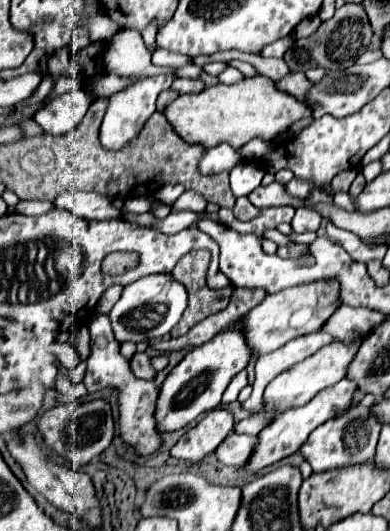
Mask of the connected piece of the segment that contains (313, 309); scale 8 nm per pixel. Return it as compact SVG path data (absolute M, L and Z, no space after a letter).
M317 281L307 285L297 285L287 291L279 291L273 295L267 295L257 307L241 315L231 327L239 325L243 331L243 337L247 339L247 345L253 349L253 353L263 355L279 349L289 339L309 335L321 329L321 325L327 321L327 317L339 307L339 283L335 281Z

